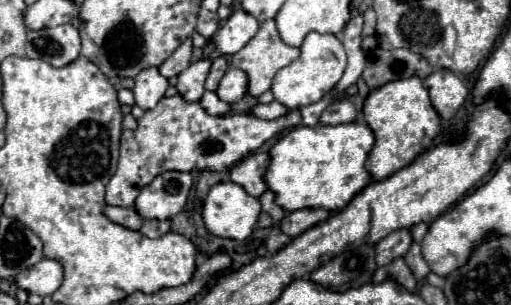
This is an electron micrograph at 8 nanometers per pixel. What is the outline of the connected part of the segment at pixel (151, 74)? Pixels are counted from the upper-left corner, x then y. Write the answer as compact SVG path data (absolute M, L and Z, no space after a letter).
M148 67L148 69L140 71L134 77L134 81L136 81L136 85L132 89L134 99L136 99L136 105L142 107L144 111L156 107L156 103L164 97L164 93L168 89L168 79L160 75L158 67Z

